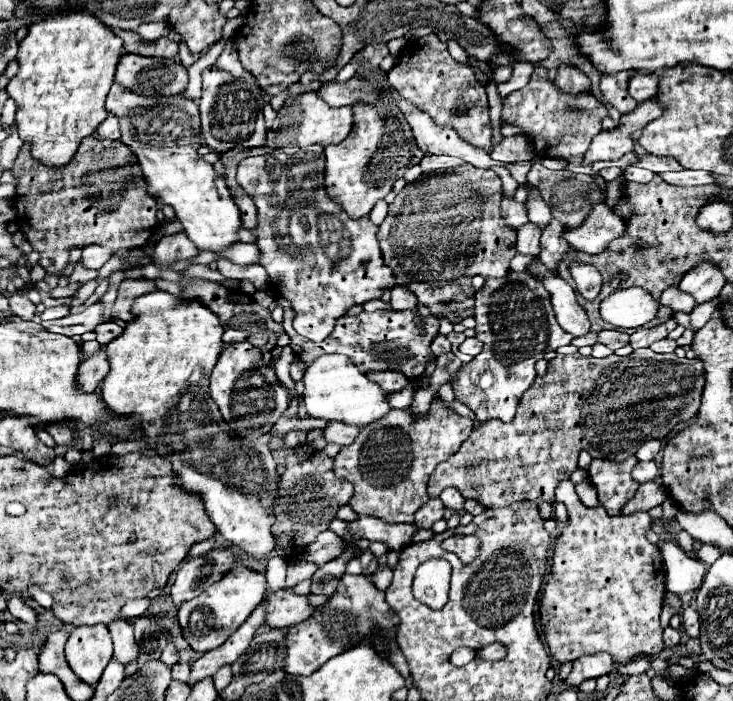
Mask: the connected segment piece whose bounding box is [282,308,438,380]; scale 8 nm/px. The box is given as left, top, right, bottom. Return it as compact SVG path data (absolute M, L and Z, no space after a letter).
M284 308L284 330L290 336L290 348L294 356L304 362L306 366L314 362L322 354L344 354L348 356L362 372L368 372L368 364L372 364L374 370L400 370L406 374L406 378L418 378L424 372L424 366L428 358L432 356L430 340L436 334L436 318L422 318L424 320L424 334L414 324L414 314L408 310L396 312L396 310L376 310L376 312L360 312L358 316L340 316L336 320L334 332L322 342L322 344L298 344L298 334L292 328L294 322L294 310Z

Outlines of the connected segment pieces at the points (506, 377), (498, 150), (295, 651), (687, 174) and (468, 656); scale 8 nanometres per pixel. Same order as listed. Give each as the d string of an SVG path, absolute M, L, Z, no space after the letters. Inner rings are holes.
M528 270L514 278L488 278L474 294L474 318L474 338L484 344L484 350L456 372L452 382L456 400L466 404L480 422L492 418L510 422L522 394L536 378L534 364L542 360L546 352L572 344L572 336L560 328L542 280Z
M524 134L502 138L502 142L496 144L494 150L490 152L490 158L500 164L514 164L520 160L532 160L534 156L536 156L534 148Z
M344 574L338 590L330 598L330 602L324 606L324 610L322 606L316 608L314 614L308 618L308 622L304 620L302 624L296 624L290 628L288 638L286 638L288 654L284 660L284 670L288 674L310 676L336 654L356 646L368 632L376 628L386 628L394 636L396 626L398 626L398 618L392 612L392 608L388 608L384 600L384 592L380 592L364 574L360 576ZM368 620L378 622L378 624L366 624Z
M682 170L682 172L666 172L662 174L662 178L666 182L672 182L672 184L690 184L690 186L702 186L702 184L714 184L716 178L710 174L710 172L704 172L704 170Z
M468 647L458 648L450 656L450 661L453 665L461 667L468 664L476 656L476 652Z

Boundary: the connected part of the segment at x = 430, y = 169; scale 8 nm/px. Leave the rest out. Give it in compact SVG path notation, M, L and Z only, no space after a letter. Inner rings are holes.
M424 156L420 162L424 173L433 173L438 168L454 168L454 166L460 166L460 164L462 164L462 160L448 158L448 156Z

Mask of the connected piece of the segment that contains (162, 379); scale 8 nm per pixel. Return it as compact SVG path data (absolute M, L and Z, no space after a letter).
M154 290L150 294L138 296L132 302L132 314L134 320L126 322L122 334L106 346L110 372L100 384L100 394L106 406L114 414L134 414L140 418L148 446L170 458L178 482L186 490L202 494L210 520L228 542L256 560L268 558L276 548L272 526L276 522L274 504L278 496L280 474L268 448L270 436L262 434L258 440L238 436L224 420L220 420L218 406L210 398L210 374L224 348L224 328L218 316L214 316L214 312L210 312L204 304L198 304L198 300L182 300L164 290Z

